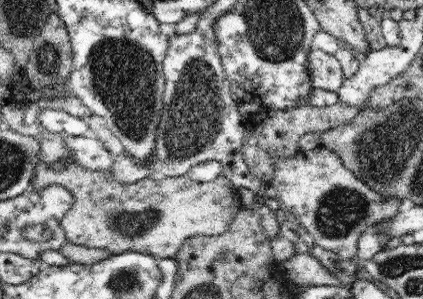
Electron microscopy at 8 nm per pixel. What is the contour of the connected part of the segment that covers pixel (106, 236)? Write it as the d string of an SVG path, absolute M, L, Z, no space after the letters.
M51 132L42 133L42 135L36 136L36 140L40 142L40 153L37 157L39 164L36 164L29 189L44 189L48 185L58 184L64 186L74 196L74 201L67 214L59 223L67 241L74 245L107 249L114 255L132 250L152 254L158 259L175 259L176 253L180 251L188 238L221 234L228 229L236 217L237 211L241 209L240 207L236 209L234 206L233 192L235 188L224 175L207 183L191 180L186 174L159 180L144 178L134 183L120 183L108 171L88 170L72 163L64 135Z

